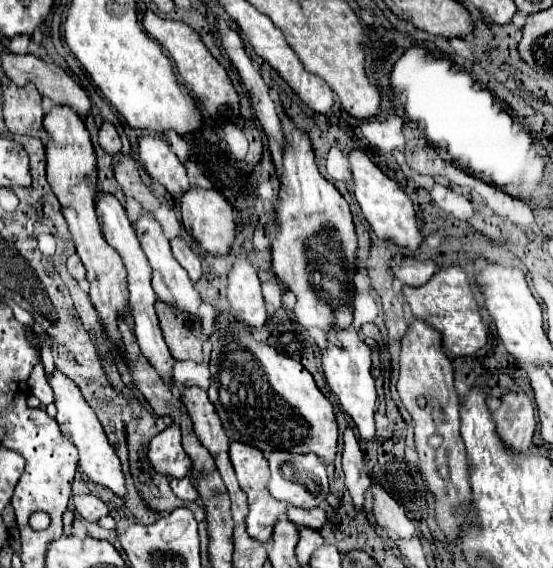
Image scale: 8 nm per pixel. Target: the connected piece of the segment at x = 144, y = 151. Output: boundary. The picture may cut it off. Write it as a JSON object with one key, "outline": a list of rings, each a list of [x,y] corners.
{"outline":[[[158,136],[140,138],[138,156],[146,162],[148,174],[158,184],[162,184],[172,196],[182,196],[190,188],[186,168],[162,138]]]}

